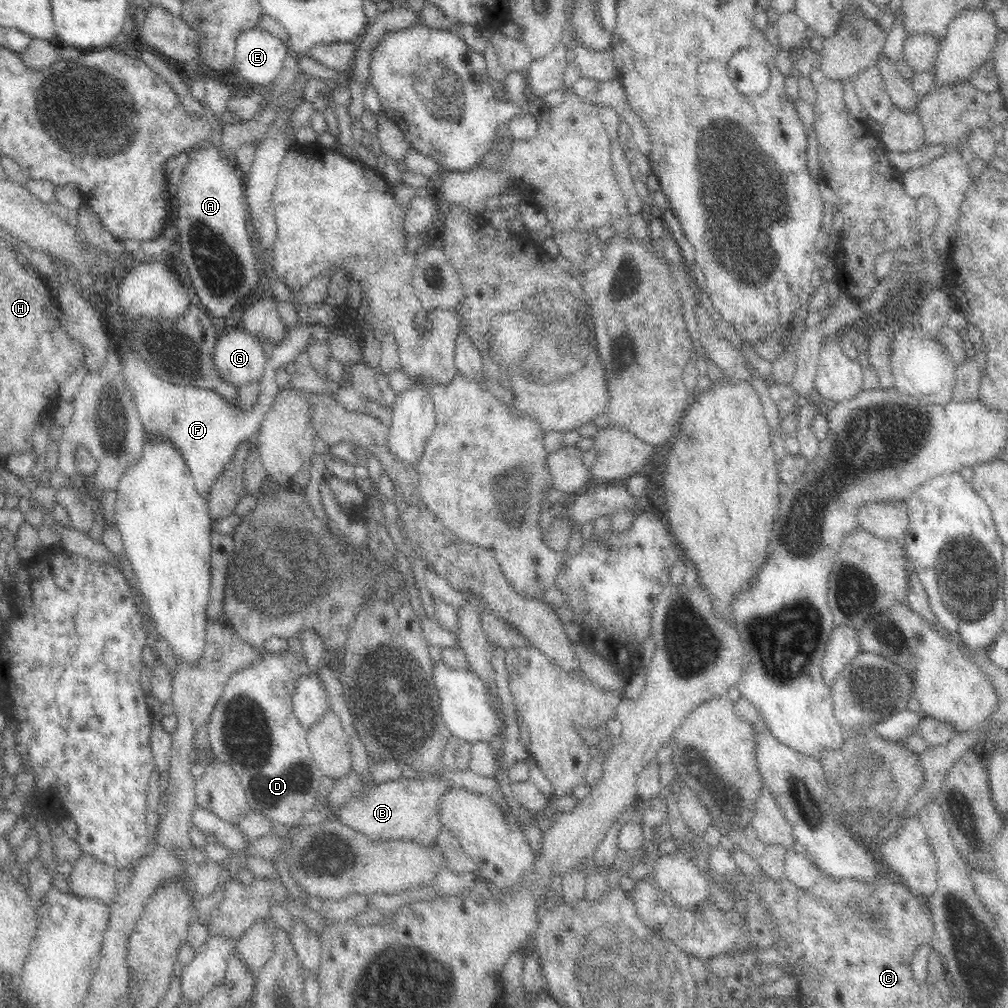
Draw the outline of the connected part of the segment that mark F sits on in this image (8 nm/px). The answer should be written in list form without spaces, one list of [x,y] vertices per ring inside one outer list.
[[[300,323],[286,332],[280,344],[276,345],[270,356],[267,356],[261,376],[262,390],[250,410],[242,410],[230,404],[224,397],[208,388],[178,386],[160,380],[152,374],[135,352],[122,356],[120,354],[120,359],[122,359],[122,373],[128,383],[128,389],[134,395],[144,432],[148,435],[160,433],[180,449],[195,480],[195,488],[198,493],[206,497],[235,456],[236,448],[259,432],[264,415],[271,408],[274,396],[282,387],[275,381],[276,370],[292,363],[298,351],[304,345],[308,346],[312,340],[310,323]]]

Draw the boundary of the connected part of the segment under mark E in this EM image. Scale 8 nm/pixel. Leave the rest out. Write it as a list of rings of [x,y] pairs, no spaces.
[[[256,26],[244,29],[235,39],[235,54],[232,66],[238,68],[238,74],[242,78],[246,78],[246,82],[254,82],[254,84],[268,84],[276,80],[288,54],[280,38],[266,29]]]

